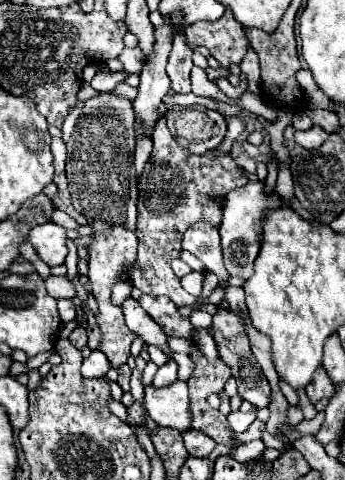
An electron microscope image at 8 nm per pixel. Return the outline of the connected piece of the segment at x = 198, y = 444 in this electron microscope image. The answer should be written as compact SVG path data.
M197 429L185 431L183 433L183 443L185 443L185 449L189 451L189 455L199 457L199 459L209 457L209 453L215 449L215 441L209 435L205 435Z

